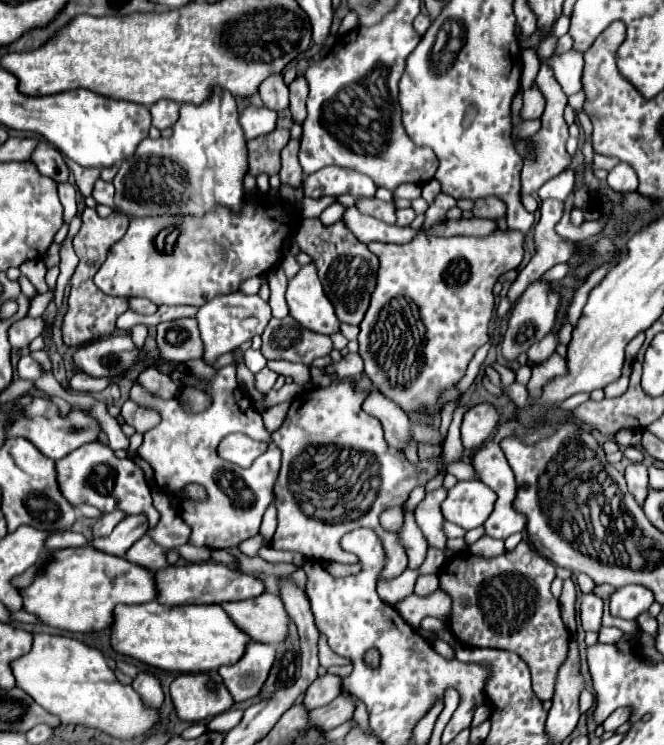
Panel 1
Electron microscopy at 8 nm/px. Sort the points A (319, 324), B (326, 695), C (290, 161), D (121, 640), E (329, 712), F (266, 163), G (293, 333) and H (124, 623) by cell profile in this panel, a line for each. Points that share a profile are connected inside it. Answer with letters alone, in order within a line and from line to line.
A
B
C
D H
E
F
G

